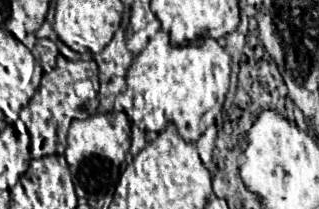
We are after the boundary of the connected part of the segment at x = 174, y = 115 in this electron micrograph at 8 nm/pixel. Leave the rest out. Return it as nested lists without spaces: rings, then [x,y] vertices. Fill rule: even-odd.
[[[157,32],[147,48],[133,58],[127,72],[127,84],[145,100],[143,122],[149,132],[163,132],[171,122],[185,142],[197,138],[215,122],[229,90],[231,56],[211,38],[199,38],[193,44],[171,46],[167,32]]]

